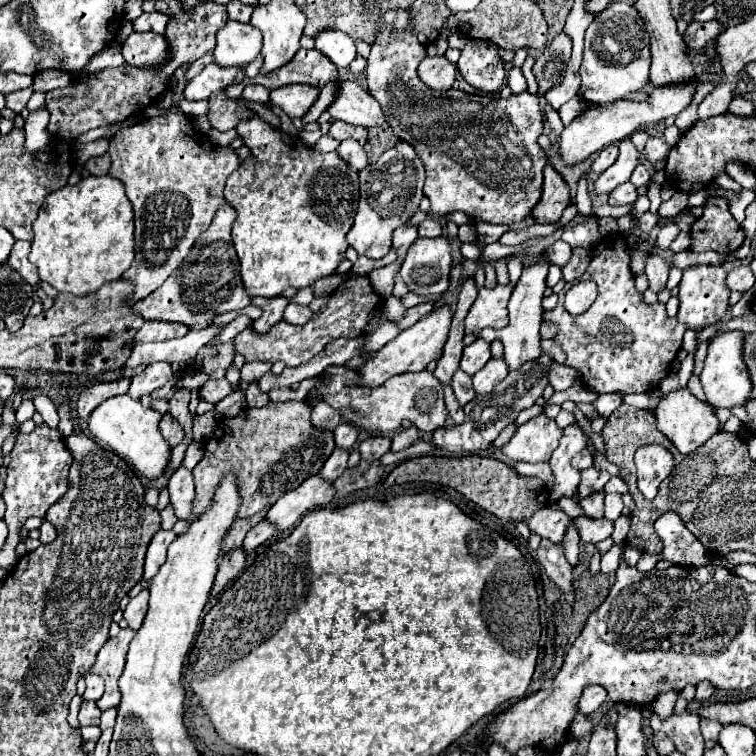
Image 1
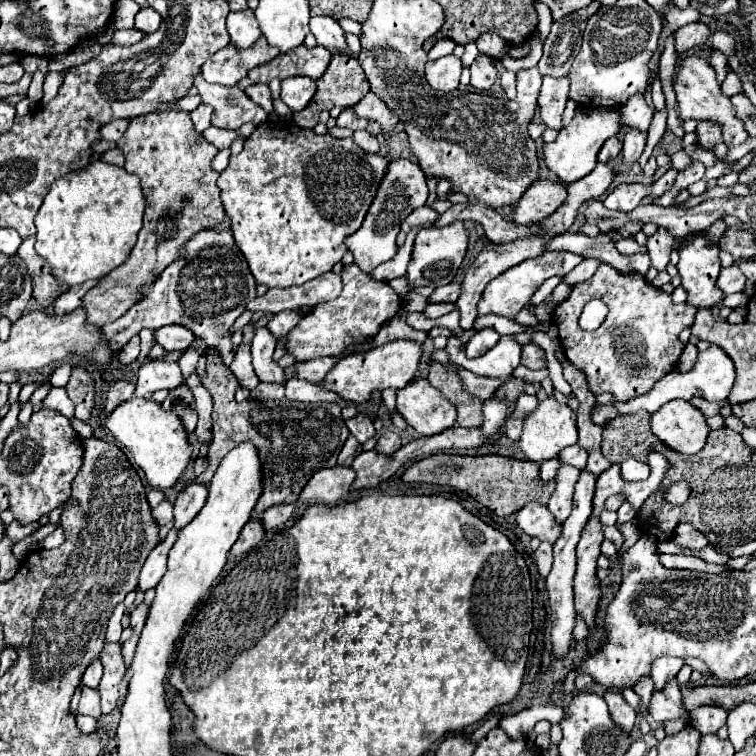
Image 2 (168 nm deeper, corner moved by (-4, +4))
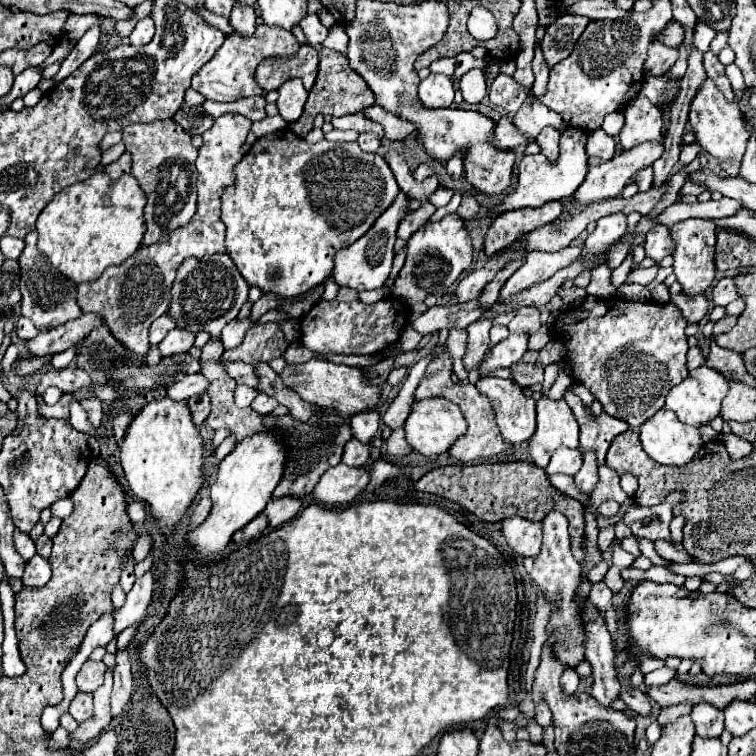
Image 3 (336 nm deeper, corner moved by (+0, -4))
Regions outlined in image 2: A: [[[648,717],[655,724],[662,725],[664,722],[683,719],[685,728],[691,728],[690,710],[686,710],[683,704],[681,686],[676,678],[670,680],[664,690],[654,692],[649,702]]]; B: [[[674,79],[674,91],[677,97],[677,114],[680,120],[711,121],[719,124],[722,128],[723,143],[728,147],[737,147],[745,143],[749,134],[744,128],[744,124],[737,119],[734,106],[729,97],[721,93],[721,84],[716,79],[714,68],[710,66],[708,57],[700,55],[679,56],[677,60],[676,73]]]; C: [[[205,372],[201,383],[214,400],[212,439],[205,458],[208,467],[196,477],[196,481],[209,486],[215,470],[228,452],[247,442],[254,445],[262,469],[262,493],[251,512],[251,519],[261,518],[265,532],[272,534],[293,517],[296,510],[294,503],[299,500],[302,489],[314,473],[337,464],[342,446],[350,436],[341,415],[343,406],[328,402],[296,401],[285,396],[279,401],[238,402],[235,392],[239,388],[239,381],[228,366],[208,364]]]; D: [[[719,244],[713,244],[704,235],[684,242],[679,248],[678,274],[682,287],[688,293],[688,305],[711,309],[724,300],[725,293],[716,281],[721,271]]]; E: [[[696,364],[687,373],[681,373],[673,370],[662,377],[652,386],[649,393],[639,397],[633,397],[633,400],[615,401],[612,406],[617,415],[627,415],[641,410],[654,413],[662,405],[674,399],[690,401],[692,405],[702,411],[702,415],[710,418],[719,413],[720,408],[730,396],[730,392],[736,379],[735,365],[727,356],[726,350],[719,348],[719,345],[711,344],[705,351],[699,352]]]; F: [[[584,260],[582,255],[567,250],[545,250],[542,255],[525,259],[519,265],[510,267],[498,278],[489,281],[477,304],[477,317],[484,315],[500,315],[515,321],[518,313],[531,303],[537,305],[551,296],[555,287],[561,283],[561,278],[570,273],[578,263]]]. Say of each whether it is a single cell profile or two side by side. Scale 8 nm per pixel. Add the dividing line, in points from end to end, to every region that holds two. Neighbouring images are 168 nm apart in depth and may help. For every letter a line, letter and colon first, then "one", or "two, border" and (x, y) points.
A: one
B: one
C: two, border (293, 504), (274, 504), (261, 517)
D: one
E: two, border (689, 400), (697, 395), (711, 401), (717, 400), (722, 402)
F: two, border (560, 278), (556, 275), (550, 276), (531, 295), (528, 300), (530, 302)

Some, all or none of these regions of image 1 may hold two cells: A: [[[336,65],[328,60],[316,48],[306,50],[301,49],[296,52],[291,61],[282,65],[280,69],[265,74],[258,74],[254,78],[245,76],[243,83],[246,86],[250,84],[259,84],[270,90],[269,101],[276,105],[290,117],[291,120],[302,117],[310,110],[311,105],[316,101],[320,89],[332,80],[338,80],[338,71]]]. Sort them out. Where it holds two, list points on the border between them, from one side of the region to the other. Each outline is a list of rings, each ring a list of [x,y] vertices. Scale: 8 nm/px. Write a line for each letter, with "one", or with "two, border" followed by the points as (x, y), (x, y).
A: two, border (319, 89), (310, 84), (288, 83), (270, 90)

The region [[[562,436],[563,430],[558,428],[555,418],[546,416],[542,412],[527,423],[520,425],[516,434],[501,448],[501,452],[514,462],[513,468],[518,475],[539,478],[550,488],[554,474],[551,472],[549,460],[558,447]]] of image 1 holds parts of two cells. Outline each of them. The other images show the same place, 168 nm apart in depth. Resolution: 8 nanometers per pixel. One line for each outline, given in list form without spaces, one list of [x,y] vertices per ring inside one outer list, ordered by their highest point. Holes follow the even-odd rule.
[[[540,413],[520,425],[516,434],[505,443],[501,452],[515,462],[549,462],[563,436],[554,417]]]
[[[515,462],[513,464],[513,468],[516,470],[516,473],[518,473],[518,475],[539,478],[548,488],[551,487],[551,482],[553,482],[554,474],[551,472],[549,462]]]

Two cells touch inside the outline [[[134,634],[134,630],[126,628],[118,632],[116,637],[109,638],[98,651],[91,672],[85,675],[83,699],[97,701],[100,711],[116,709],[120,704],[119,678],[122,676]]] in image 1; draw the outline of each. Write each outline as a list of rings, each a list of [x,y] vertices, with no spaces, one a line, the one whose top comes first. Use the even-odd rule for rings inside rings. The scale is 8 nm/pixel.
[[[126,628],[118,632],[116,637],[109,638],[98,651],[91,673],[97,673],[103,677],[105,690],[102,697],[97,700],[100,711],[117,708],[120,704],[121,692],[119,689],[119,678],[122,676],[130,642],[135,631]]]
[[[88,672],[84,680],[85,693],[83,699],[97,701],[99,697],[102,697],[103,690],[105,690],[105,682],[102,676]]]

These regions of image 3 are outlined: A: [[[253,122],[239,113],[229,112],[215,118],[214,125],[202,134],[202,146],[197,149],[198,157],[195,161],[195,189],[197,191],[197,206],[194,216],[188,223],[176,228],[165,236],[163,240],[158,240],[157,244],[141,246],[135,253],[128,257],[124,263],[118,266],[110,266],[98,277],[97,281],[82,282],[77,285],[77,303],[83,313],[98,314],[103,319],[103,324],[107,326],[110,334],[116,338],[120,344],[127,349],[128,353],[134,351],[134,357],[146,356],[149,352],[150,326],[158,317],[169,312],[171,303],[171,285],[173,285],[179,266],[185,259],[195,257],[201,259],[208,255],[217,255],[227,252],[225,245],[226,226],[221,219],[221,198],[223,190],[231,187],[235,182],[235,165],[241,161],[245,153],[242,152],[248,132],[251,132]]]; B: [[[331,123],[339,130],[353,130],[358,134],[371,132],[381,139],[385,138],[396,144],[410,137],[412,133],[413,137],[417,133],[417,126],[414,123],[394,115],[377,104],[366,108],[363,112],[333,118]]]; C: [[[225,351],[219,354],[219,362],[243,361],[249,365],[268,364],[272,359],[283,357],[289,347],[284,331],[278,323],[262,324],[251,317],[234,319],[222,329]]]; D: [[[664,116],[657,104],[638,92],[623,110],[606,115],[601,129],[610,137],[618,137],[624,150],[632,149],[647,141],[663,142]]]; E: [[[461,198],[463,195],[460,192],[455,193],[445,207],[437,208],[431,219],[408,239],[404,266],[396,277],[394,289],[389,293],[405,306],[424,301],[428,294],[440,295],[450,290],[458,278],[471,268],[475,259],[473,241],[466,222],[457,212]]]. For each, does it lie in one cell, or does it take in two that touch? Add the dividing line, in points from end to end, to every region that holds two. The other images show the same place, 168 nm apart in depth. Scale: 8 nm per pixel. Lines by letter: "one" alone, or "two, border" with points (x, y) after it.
A: one
B: two, border (363, 111), (368, 118), (376, 121), (383, 128), (385, 137)
C: two, border (254, 321), (245, 331), (243, 339), (236, 346), (225, 349)
D: two, border (623, 110), (624, 119), (617, 134), (618, 136)
E: two, border (456, 211), (453, 210), (437, 220), (429, 220)

